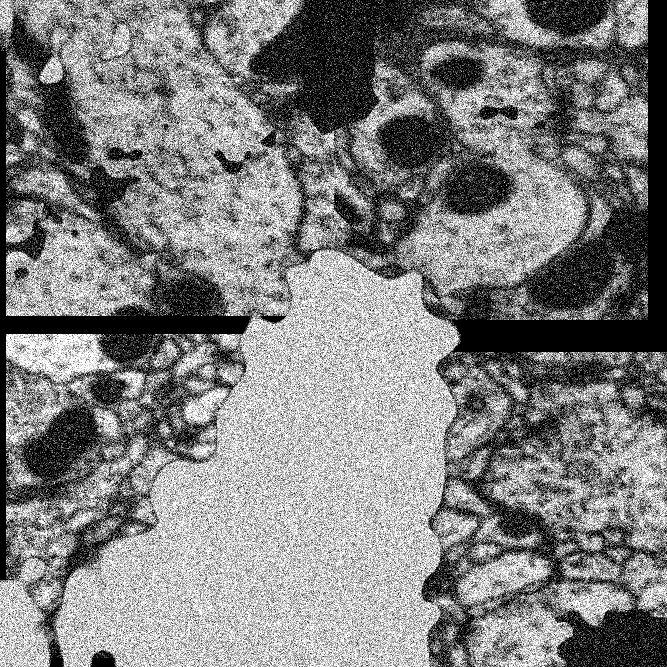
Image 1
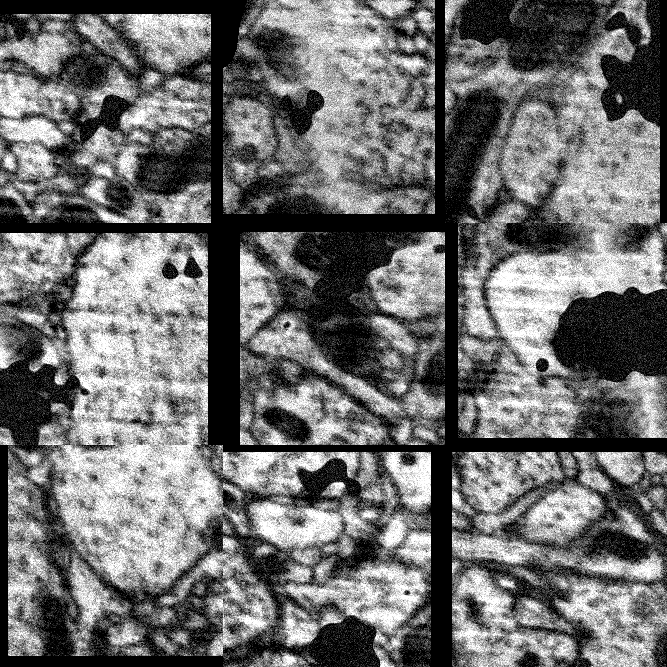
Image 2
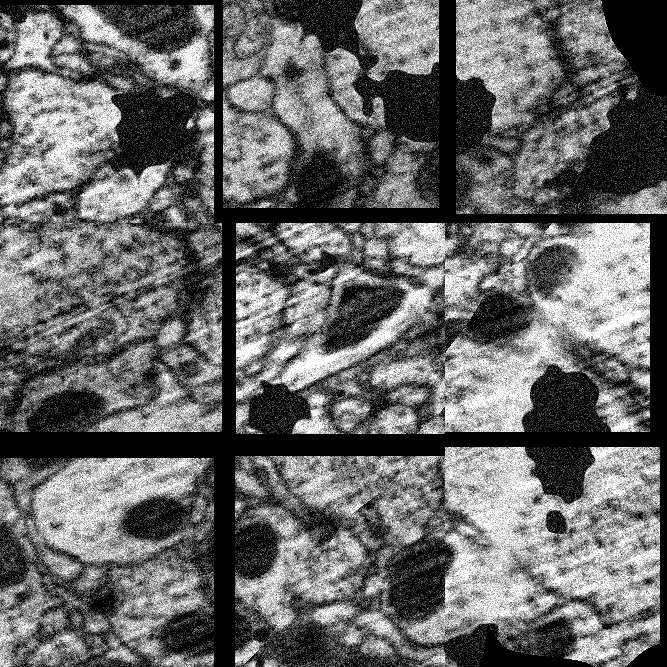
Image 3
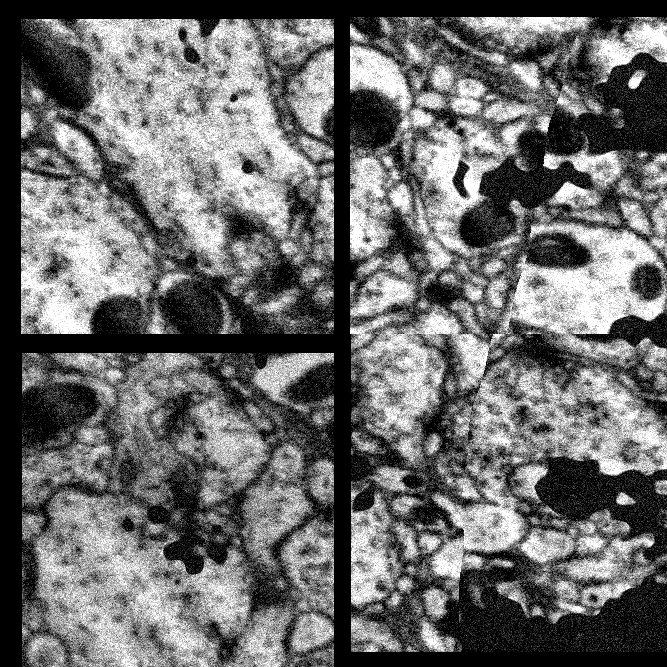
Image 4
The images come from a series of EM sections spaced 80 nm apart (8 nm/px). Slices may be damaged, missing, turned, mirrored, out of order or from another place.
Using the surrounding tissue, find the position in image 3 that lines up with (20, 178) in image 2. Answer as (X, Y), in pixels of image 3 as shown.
(452, 300)

